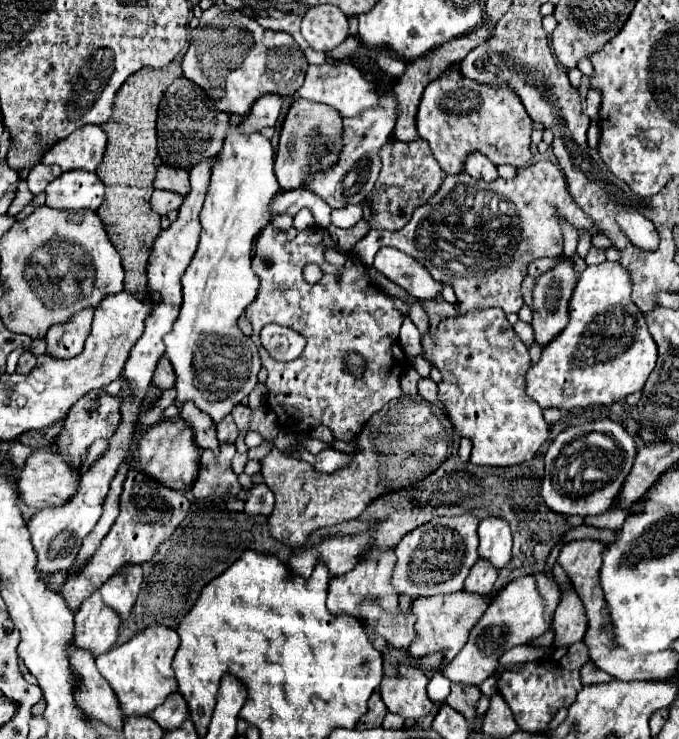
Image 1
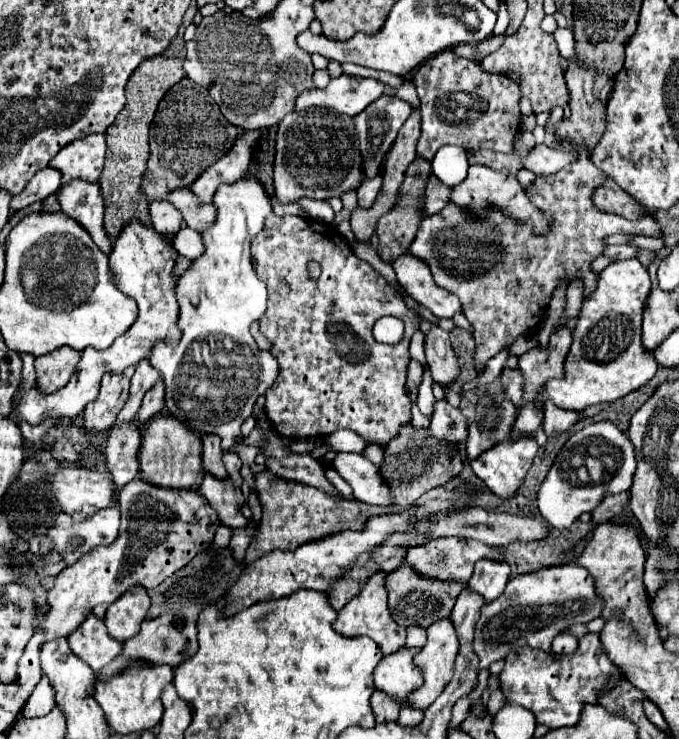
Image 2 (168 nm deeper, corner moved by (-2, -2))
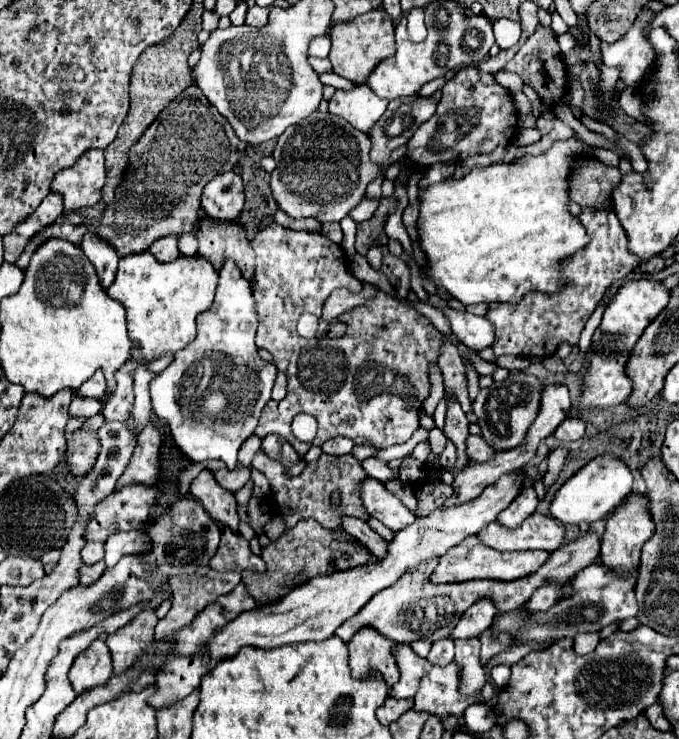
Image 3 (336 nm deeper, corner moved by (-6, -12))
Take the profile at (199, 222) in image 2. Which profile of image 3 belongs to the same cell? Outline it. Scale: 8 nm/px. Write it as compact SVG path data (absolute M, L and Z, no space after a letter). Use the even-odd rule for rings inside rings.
M202 216L194 228L194 236L198 240L200 256L204 256L216 270L230 258L242 268L242 274L252 280L254 250L250 248L244 228L236 222L222 222Z

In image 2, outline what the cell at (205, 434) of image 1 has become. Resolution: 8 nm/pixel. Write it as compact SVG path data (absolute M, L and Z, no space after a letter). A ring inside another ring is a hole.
M202 436L202 444L204 444L204 454L202 454L204 472L208 472L208 474L212 474L216 478L226 478L220 438L218 436Z

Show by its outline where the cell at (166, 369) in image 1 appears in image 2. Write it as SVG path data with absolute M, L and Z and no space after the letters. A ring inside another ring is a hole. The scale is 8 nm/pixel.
M158 380L158 384L150 392L144 394L144 400L142 400L142 406L140 406L140 412L138 412L140 426L144 426L162 408L164 408L164 384L162 384L162 380Z

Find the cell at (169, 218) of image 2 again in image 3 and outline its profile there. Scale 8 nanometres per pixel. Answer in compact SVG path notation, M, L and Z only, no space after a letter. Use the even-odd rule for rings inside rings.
M164 236L160 240L154 240L150 246L150 252L154 252L154 256L158 260L174 260L180 256L178 250L178 236Z

